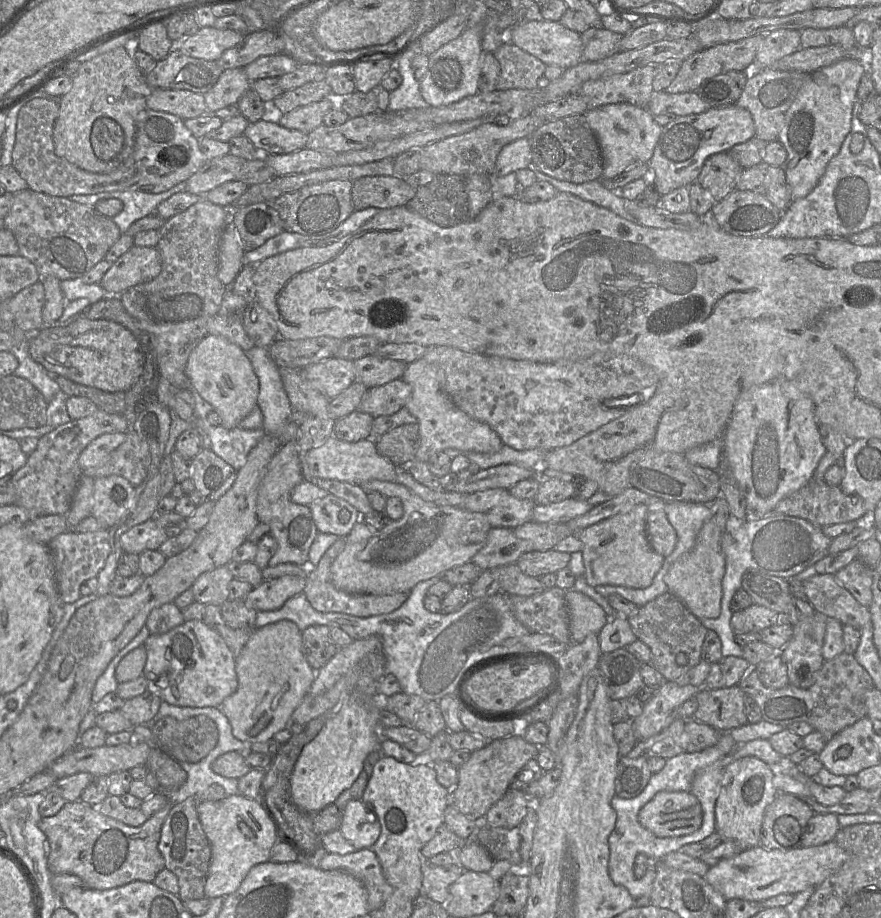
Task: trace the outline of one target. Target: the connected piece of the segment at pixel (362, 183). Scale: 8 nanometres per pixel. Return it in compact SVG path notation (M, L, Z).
M367 176L352 182L352 203L355 210L369 207L389 209L405 206L416 189L398 176Z

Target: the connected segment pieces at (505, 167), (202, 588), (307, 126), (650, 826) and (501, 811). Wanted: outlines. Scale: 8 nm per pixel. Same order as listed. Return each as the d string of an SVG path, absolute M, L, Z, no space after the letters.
M520 138L504 146L498 155L493 176L504 176L531 165L532 153L528 138Z
M226 566L201 574L191 586L195 601L221 606L230 599L229 584L233 578Z
M325 98L318 102L299 107L285 114L277 114L276 122L281 126L309 134L323 125L323 118L335 106L335 98Z
M658 792L638 813L640 824L660 838L682 837L697 831L703 814L691 792Z
M509 789L482 819L490 827L516 828L529 809L529 797L522 791Z

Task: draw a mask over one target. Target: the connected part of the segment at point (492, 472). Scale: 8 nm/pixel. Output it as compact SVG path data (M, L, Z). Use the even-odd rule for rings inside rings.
M501 464L480 470L467 479L465 492L475 493L494 488L510 490L521 480L532 477L532 469L515 464Z

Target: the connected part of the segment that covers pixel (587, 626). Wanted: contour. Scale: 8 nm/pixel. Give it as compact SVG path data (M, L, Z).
M566 591L566 605L570 618L570 633L573 643L581 643L591 633L599 634L608 622L603 608L589 596L575 591Z

